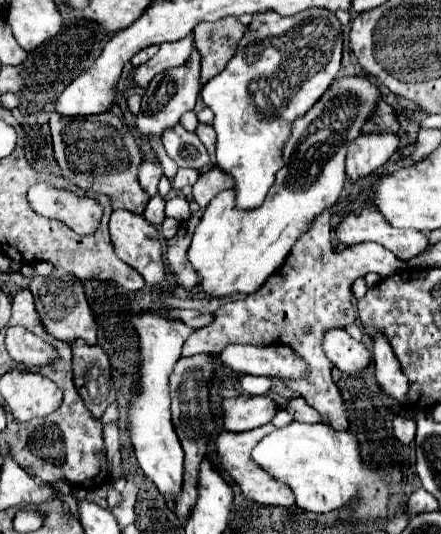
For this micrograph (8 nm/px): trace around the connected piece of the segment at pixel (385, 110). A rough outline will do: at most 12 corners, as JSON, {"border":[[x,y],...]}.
{"border":[[380,101],[378,111],[366,123],[364,131],[378,131],[386,125],[390,131],[400,129],[394,109]]}

